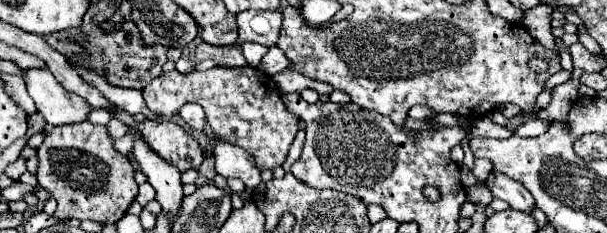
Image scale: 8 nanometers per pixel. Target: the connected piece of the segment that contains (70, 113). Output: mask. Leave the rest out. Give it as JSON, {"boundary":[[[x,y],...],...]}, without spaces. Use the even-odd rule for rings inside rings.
{"boundary":[[[45,68],[41,70],[25,70],[25,86],[29,90],[29,96],[37,102],[37,110],[45,116],[47,128],[59,126],[59,124],[75,124],[85,122],[91,106],[77,94],[69,94]]]}

